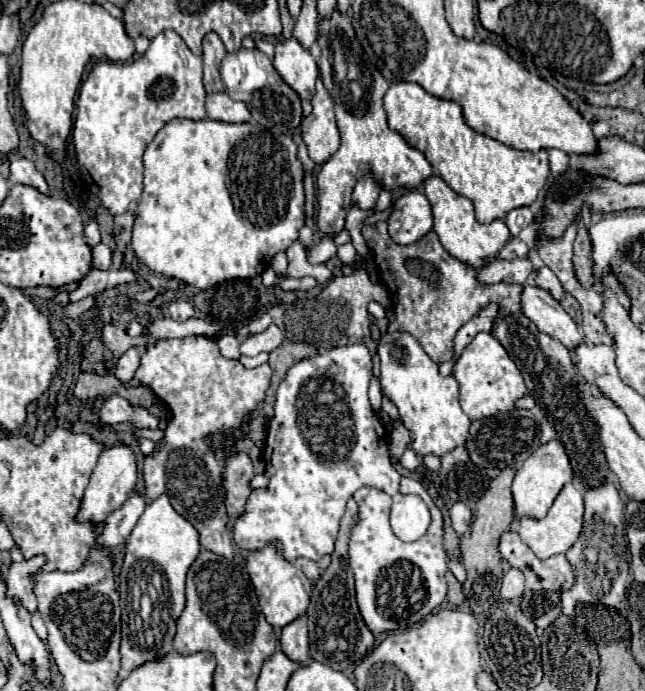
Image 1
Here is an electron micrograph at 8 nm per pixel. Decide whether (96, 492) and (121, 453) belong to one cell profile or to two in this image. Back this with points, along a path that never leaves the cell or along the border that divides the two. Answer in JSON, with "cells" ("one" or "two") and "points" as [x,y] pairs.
{"cells":"one","points":[[110,476]]}

